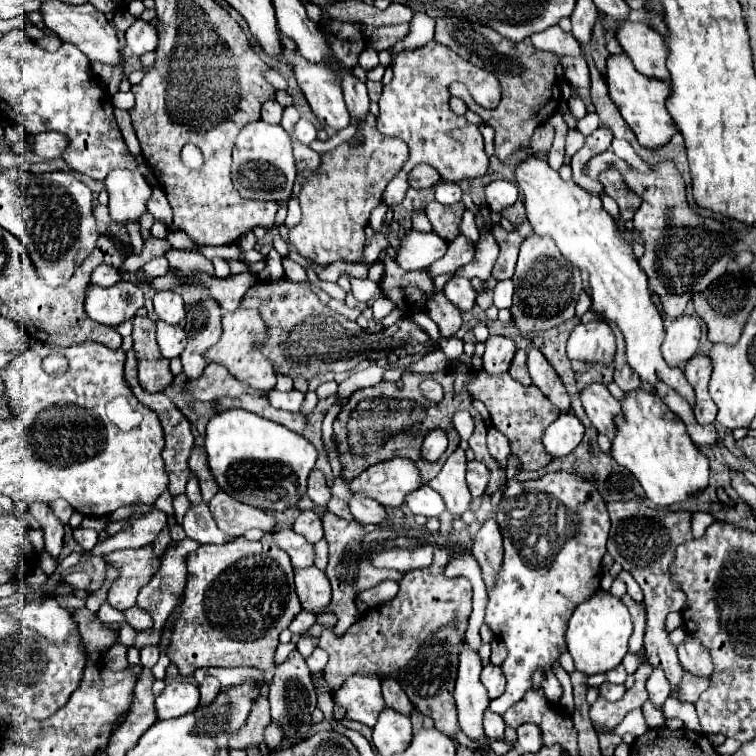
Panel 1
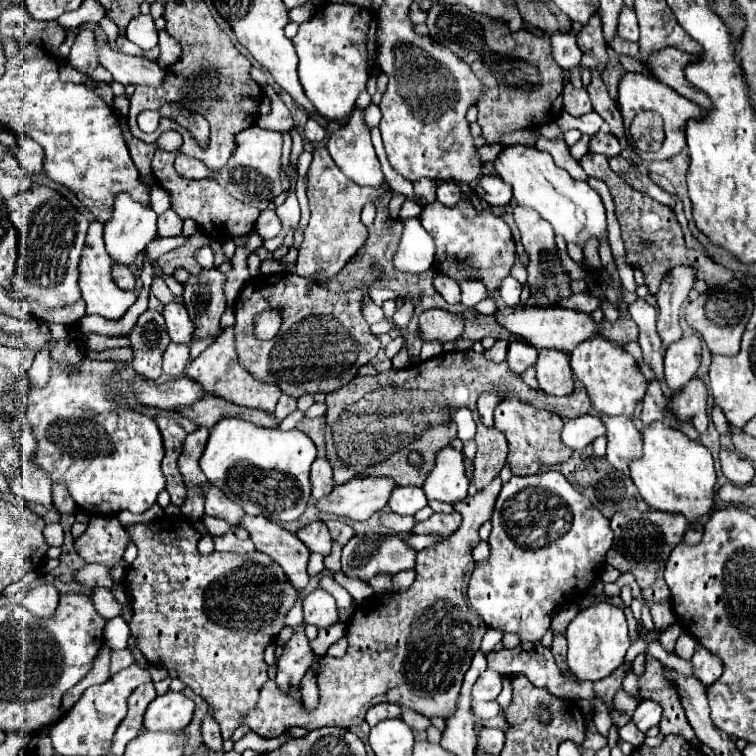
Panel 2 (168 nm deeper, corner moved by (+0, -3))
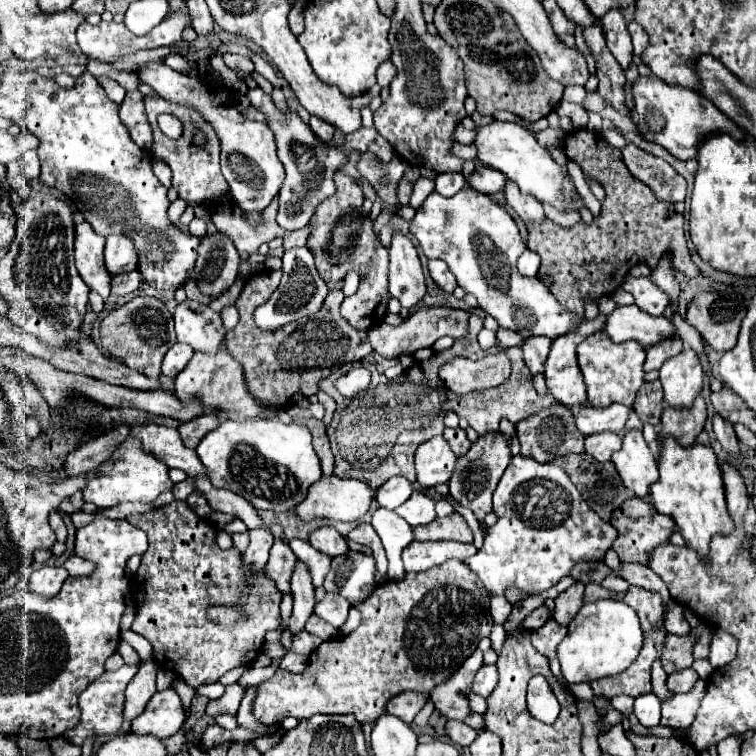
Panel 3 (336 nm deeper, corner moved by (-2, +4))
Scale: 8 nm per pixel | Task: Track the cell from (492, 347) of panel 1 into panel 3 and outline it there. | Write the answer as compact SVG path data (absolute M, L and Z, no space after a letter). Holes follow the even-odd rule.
M531 336L523 342L523 346L521 346L523 358L525 358L525 364L531 370L531 374L543 372L543 362L547 360L549 346L551 346L551 340L543 338L543 336Z

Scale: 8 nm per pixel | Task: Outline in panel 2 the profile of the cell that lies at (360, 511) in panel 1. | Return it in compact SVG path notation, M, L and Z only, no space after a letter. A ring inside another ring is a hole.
M387 513L381 517L381 523L389 529L393 529L397 535L403 535L403 533L411 533L413 531L413 525L415 525L415 517L409 515L409 517L403 517L403 515L397 515L397 513Z

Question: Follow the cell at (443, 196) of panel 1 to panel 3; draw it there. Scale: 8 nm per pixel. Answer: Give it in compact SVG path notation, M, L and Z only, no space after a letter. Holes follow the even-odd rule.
M447 172L435 178L435 188L441 196L455 196L465 186L465 178L461 172Z

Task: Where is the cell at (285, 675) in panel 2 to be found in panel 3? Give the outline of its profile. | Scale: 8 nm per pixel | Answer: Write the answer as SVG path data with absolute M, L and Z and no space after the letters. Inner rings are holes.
M299 562L295 570L295 578L291 580L291 592L293 592L293 614L289 618L289 630L293 636L297 636L305 628L307 618L313 614L315 604L315 588L311 584L309 570L303 562Z

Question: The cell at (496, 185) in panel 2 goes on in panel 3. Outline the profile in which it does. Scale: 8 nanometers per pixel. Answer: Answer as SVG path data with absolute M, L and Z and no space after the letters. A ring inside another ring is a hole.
M477 166L473 176L469 178L469 186L481 194L495 194L505 188L507 176L499 170L491 170L489 166Z

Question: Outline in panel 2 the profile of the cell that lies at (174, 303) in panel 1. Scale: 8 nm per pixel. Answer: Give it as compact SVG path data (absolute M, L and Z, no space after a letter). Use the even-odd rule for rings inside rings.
M173 301L173 303L165 305L163 317L165 317L167 331L169 331L173 343L185 343L185 345L189 345L195 339L193 337L195 329L193 329L193 323L191 323L189 313L187 313L187 309L185 309L183 303Z

